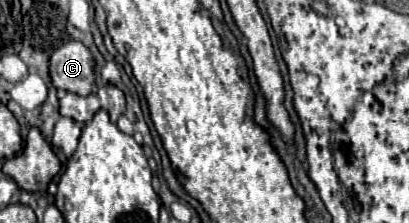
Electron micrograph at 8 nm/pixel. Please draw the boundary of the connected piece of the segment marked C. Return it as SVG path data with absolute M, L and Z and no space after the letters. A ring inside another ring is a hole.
M68 41L50 57L50 77L56 89L66 89L78 95L90 95L94 89L94 57L80 41Z

